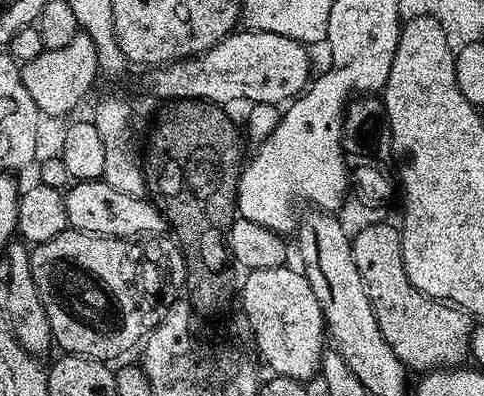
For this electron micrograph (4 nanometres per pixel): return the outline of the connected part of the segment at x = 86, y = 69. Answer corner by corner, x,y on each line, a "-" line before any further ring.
78,32
65,47
43,49
34,61
25,62
21,66
22,82
28,87
28,95
36,103
36,107
46,116
62,117
70,113
90,93
94,80
99,80
96,47
87,33

